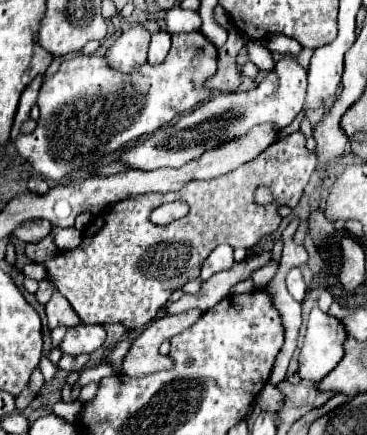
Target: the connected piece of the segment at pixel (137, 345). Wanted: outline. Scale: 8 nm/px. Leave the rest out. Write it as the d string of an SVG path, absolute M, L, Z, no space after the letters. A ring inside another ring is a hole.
M186 310L176 316L164 316L154 320L130 346L124 364L122 374L126 376L146 376L158 370L166 370L172 366L172 360L168 356L158 354L158 346L162 340L170 338L170 332L182 332L188 326L192 326L200 318L200 310Z

